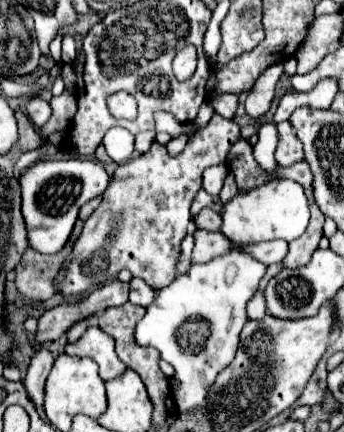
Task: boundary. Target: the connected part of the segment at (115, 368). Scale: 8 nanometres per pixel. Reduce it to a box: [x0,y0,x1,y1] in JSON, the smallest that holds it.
[66,324,126,382]

